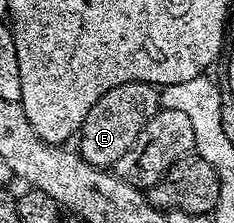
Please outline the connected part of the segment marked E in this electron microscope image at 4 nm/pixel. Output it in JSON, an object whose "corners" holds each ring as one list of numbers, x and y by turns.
{"corners":[[131,81,110,87,110,91,106,91,106,95,102,95,98,103,94,103,94,107,90,107,90,115,86,115,82,123,78,134,79,160,99,169,114,167,118,159,122,159,122,155,126,155,126,151,134,147,138,131,142,131,142,127,146,127,146,123,150,123,150,119,160,109,160,89,155,85]]}

